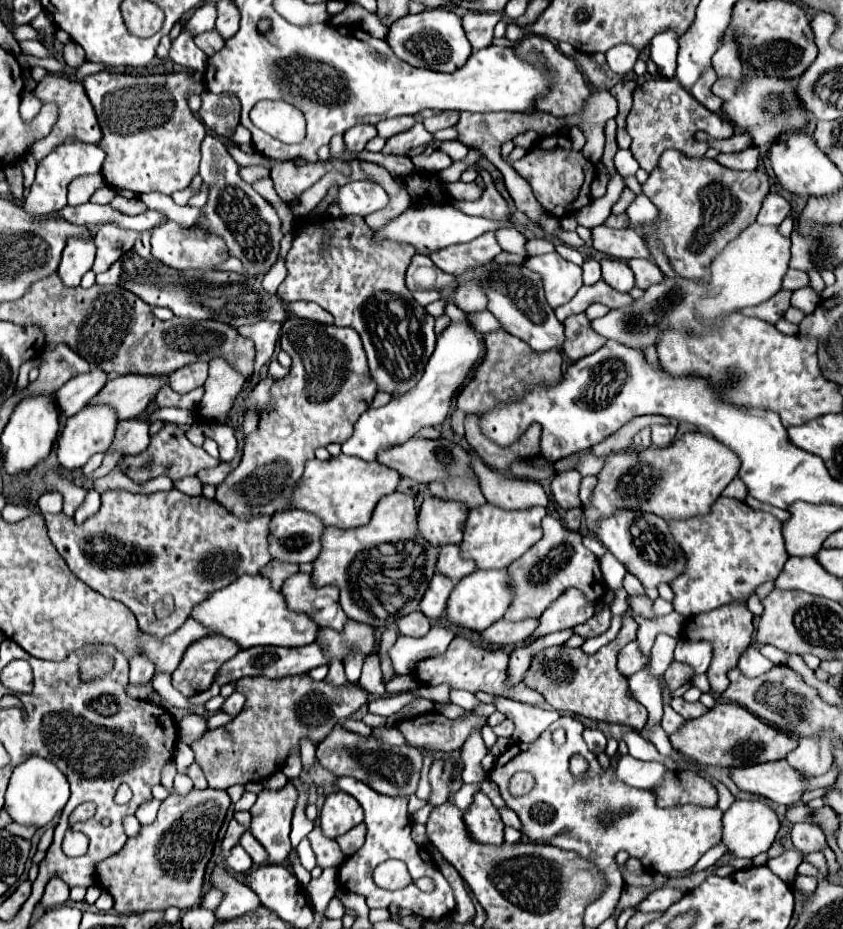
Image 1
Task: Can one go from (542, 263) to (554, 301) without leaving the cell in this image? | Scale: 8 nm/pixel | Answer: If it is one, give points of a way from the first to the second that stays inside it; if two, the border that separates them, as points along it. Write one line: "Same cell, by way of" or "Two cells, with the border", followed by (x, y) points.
Same cell, by way of (559, 280)

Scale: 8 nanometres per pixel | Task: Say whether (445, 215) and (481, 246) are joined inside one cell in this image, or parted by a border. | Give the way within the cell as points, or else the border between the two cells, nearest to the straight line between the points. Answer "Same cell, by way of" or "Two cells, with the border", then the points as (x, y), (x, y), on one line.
Two cells, with the border (430, 256), (430, 253), (444, 249), (444, 247), (467, 243), (488, 231), (495, 231)

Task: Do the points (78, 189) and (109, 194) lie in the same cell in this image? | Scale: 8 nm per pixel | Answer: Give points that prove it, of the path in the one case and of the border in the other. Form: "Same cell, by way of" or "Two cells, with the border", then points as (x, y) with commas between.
Two cells, with the border (89, 202), (90, 197), (94, 194), (94, 191), (96, 191), (96, 189), (102, 189), (102, 187), (108, 186)

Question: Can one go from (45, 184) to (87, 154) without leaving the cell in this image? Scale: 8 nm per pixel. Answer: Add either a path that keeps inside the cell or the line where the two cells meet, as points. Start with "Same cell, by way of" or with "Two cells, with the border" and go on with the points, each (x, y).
Same cell, by way of (73, 168), (79, 153)

